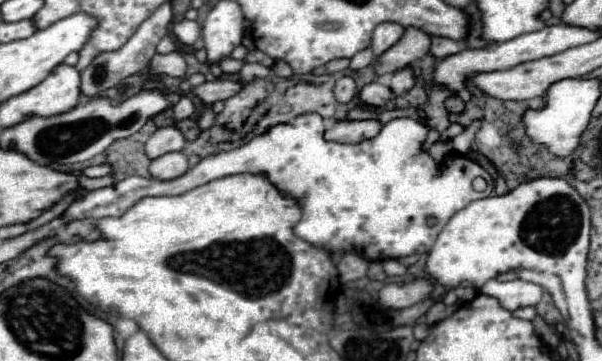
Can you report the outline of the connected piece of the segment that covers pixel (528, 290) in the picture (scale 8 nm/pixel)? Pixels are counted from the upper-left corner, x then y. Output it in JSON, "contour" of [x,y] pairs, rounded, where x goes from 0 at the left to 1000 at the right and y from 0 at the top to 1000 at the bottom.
{"contour":[[[857,770],[850,781],[811,776],[797,798],[797,809],[824,820],[837,853],[854,864],[854,859],[860,859],[867,848],[890,848],[897,837],[900,814],[904,814],[904,798],[887,787],[887,781],[874,781],[874,776]]]}

